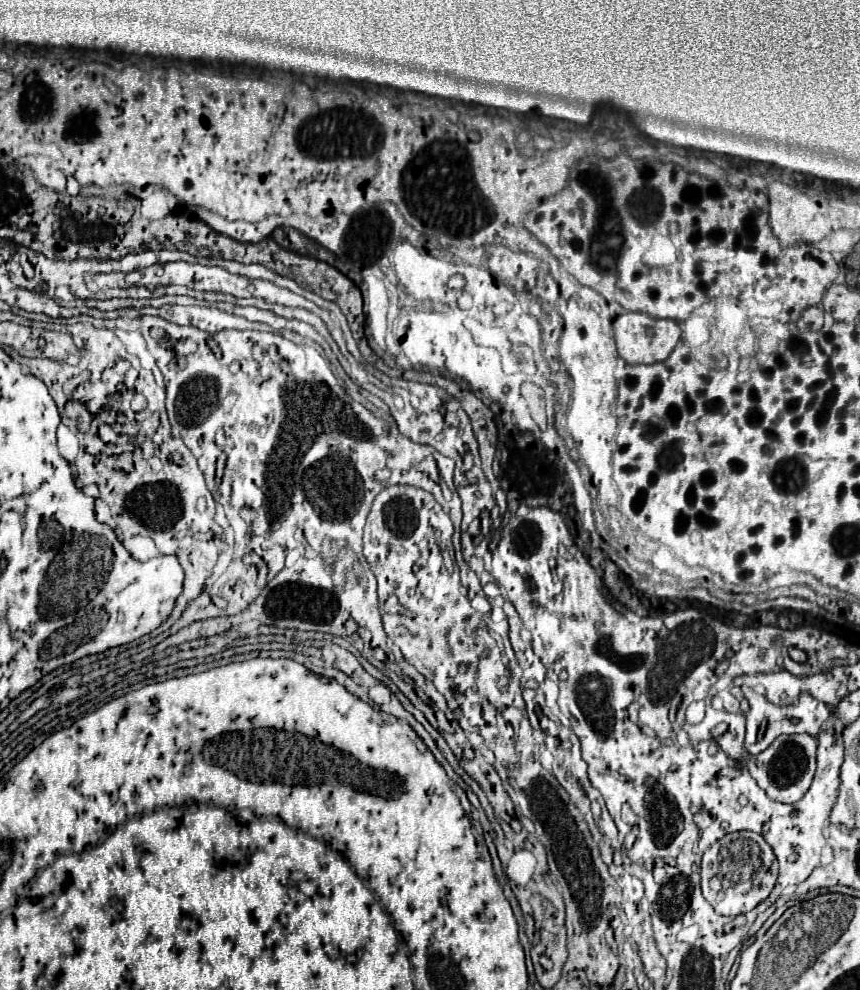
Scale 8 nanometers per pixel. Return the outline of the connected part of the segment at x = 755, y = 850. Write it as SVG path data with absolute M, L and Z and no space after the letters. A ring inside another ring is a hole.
M735 831L715 841L701 859L701 889L703 897L719 915L741 915L765 901L777 883L779 863L771 845L761 833ZM711 879L719 879L719 891L711 887Z

